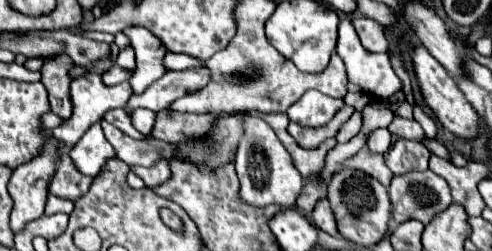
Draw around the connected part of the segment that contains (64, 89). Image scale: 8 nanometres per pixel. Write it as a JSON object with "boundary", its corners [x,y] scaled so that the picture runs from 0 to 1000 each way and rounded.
{"boundary":[[[134,215],[116,223],[81,223],[89,239],[89,263],[81,279],[83,327],[98,367],[102,446],[114,462],[138,462],[146,446],[146,406],[138,390],[138,263],[150,263],[150,247]]]}

